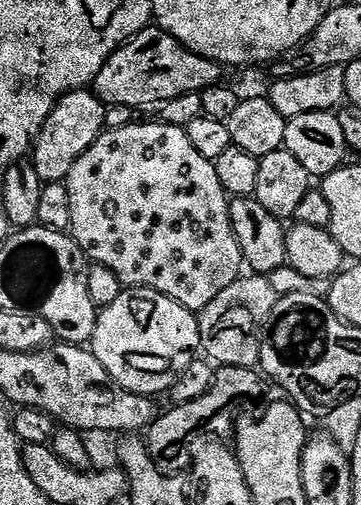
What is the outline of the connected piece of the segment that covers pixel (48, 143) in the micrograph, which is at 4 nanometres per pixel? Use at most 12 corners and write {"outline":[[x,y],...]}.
{"outline":[[92,90],[58,100],[31,149],[41,181],[60,184],[106,131]]}

